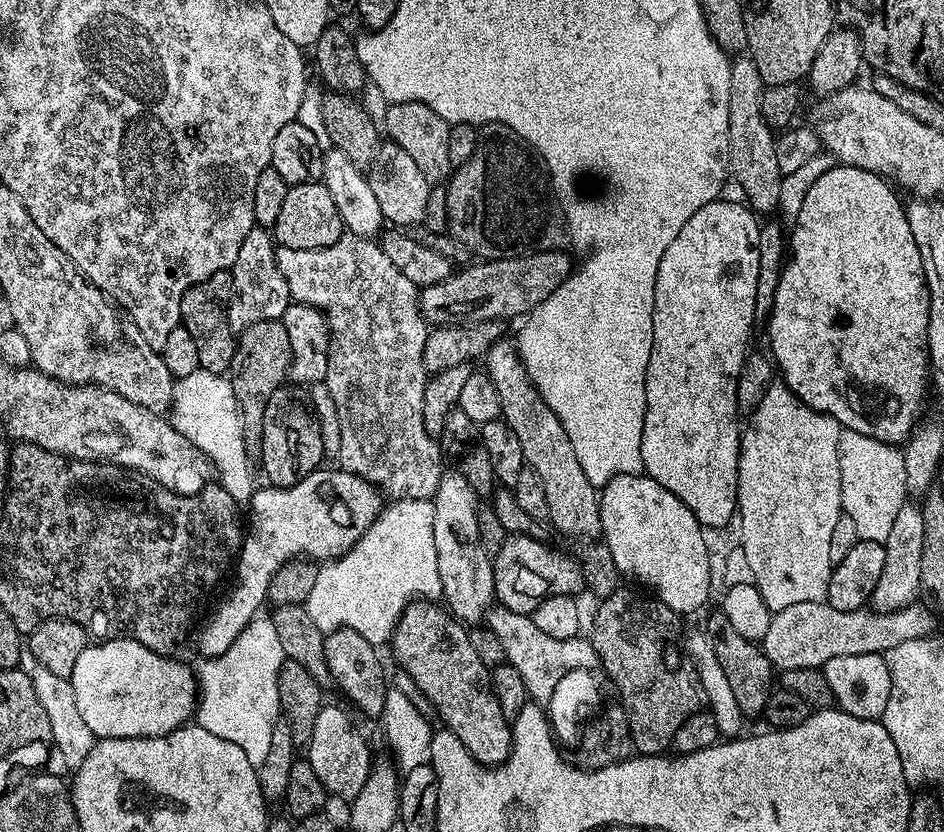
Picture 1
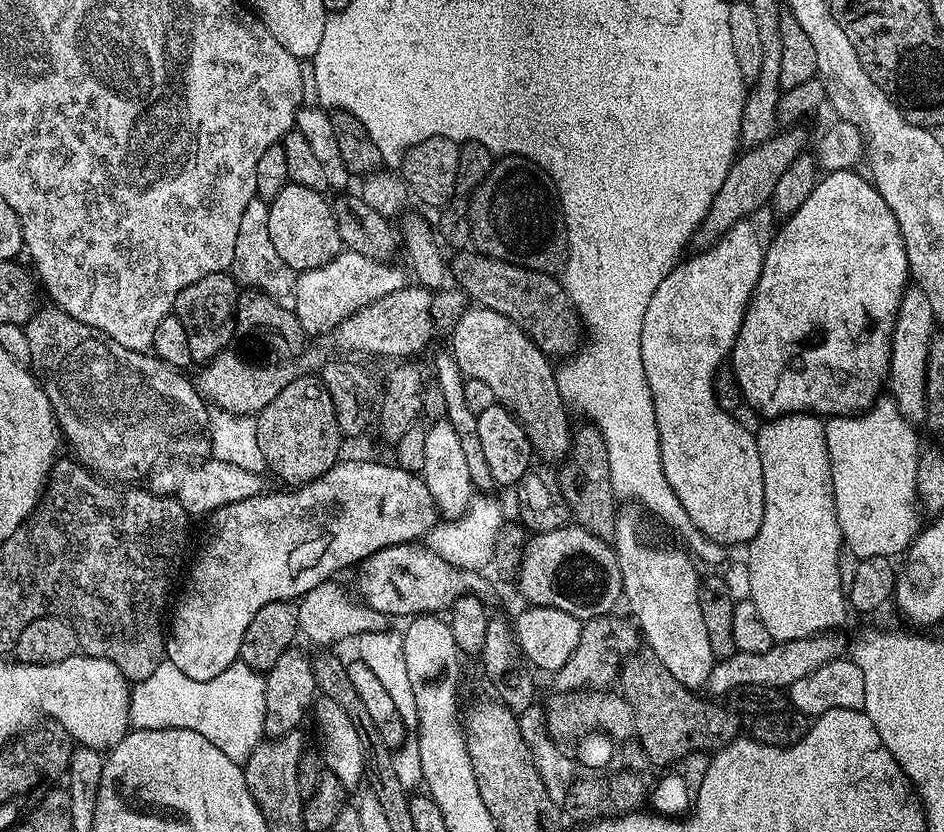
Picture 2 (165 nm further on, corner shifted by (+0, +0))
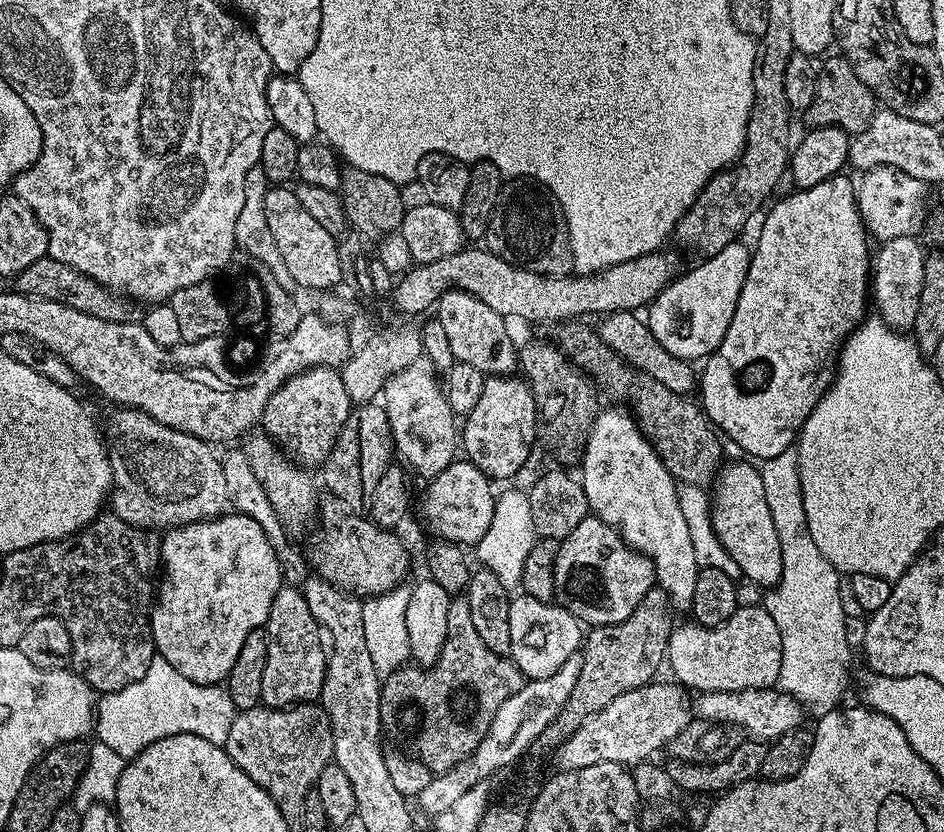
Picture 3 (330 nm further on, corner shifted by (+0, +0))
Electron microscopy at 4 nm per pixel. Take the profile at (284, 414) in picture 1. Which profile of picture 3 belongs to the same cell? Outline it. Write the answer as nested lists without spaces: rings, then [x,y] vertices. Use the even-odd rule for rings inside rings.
[[[311,368],[299,372],[297,376],[287,380],[281,388],[274,390],[270,402],[266,402],[264,407],[262,428],[293,461],[304,466],[309,466],[308,464],[320,466],[330,454],[330,450],[334,450],[338,434],[342,434],[342,426],[352,413],[353,407],[354,403],[346,394],[346,385],[341,373],[336,368]]]

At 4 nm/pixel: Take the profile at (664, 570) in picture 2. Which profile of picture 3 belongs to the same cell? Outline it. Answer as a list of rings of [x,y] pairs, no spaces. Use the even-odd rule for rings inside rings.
[[[608,408],[597,415],[590,430],[582,453],[582,483],[586,502],[591,515],[602,522],[613,525],[620,536],[635,552],[641,552],[654,566],[656,584],[668,596],[673,609],[691,609],[694,598],[694,582],[701,567],[696,563],[694,542],[690,538],[690,526],[686,526],[686,517],[682,515],[682,506],[678,506],[676,489],[678,481],[668,473],[655,446],[645,436],[643,429],[627,411],[620,408]]]

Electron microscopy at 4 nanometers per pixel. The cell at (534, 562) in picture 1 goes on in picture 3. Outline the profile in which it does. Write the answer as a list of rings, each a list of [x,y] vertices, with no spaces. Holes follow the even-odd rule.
[[[589,514],[560,541],[558,558],[554,558],[554,600],[584,626],[617,624],[646,598],[656,584],[654,566],[623,540],[613,525]]]

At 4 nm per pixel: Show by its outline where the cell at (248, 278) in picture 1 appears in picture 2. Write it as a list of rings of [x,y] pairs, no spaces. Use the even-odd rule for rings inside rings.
[[[259,198],[251,200],[242,210],[242,222],[238,226],[238,238],[234,242],[234,262],[230,269],[237,285],[248,290],[265,292],[278,306],[295,309],[298,302],[298,273],[282,258],[278,258],[278,250],[274,250],[274,241],[270,238],[270,210],[269,201]]]

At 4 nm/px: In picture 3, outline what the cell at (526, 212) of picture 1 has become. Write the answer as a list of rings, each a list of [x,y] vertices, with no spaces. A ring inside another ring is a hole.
[[[512,178],[501,183],[500,197],[494,206],[494,214],[490,218],[486,247],[498,258],[510,262],[514,267],[532,271],[534,274],[571,276],[574,272],[570,234],[564,212],[560,209],[560,204],[554,198],[552,191],[545,184],[539,184],[536,180]]]

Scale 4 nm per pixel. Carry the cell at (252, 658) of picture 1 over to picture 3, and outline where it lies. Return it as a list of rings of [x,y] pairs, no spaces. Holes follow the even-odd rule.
[[[156,655],[142,678],[122,690],[106,692],[99,697],[94,736],[125,758],[137,756],[146,750],[146,746],[170,734],[198,734],[198,738],[222,746],[230,734],[237,711],[227,687],[190,682],[190,678],[178,674],[166,658]]]

